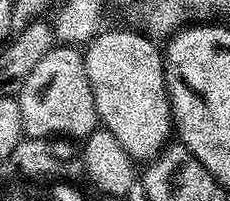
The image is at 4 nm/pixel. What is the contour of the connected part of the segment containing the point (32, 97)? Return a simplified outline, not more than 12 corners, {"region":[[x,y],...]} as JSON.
{"region":[[58,44],[19,94],[26,138],[98,128],[82,50]]}

